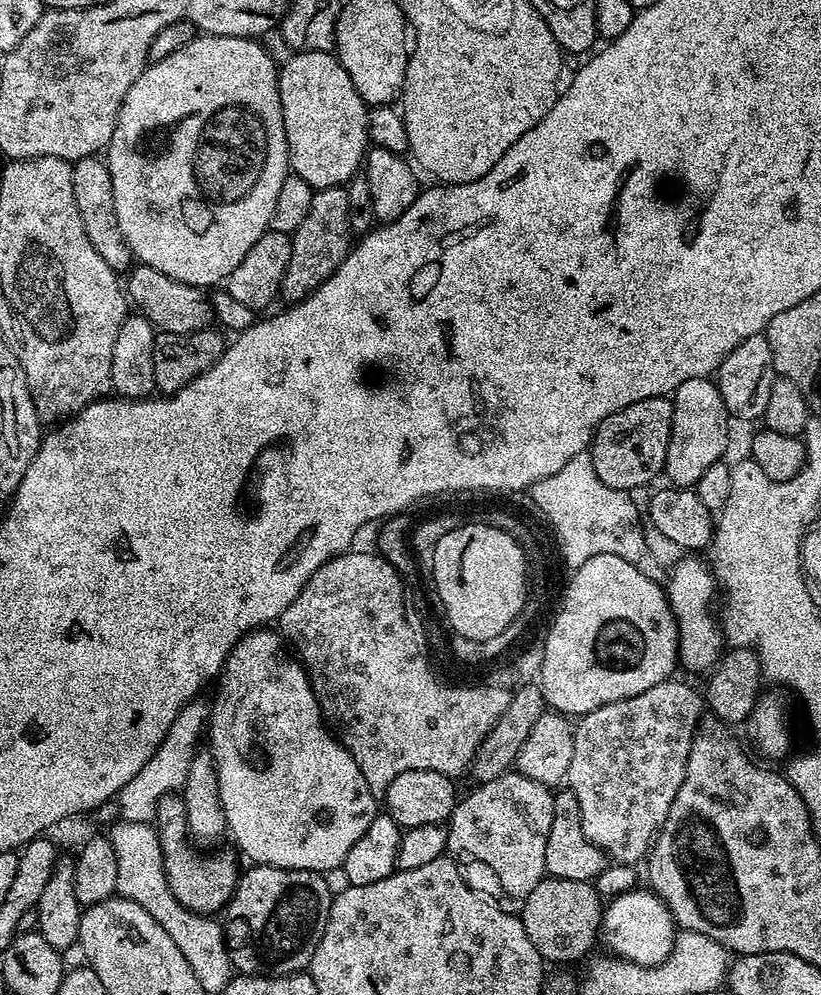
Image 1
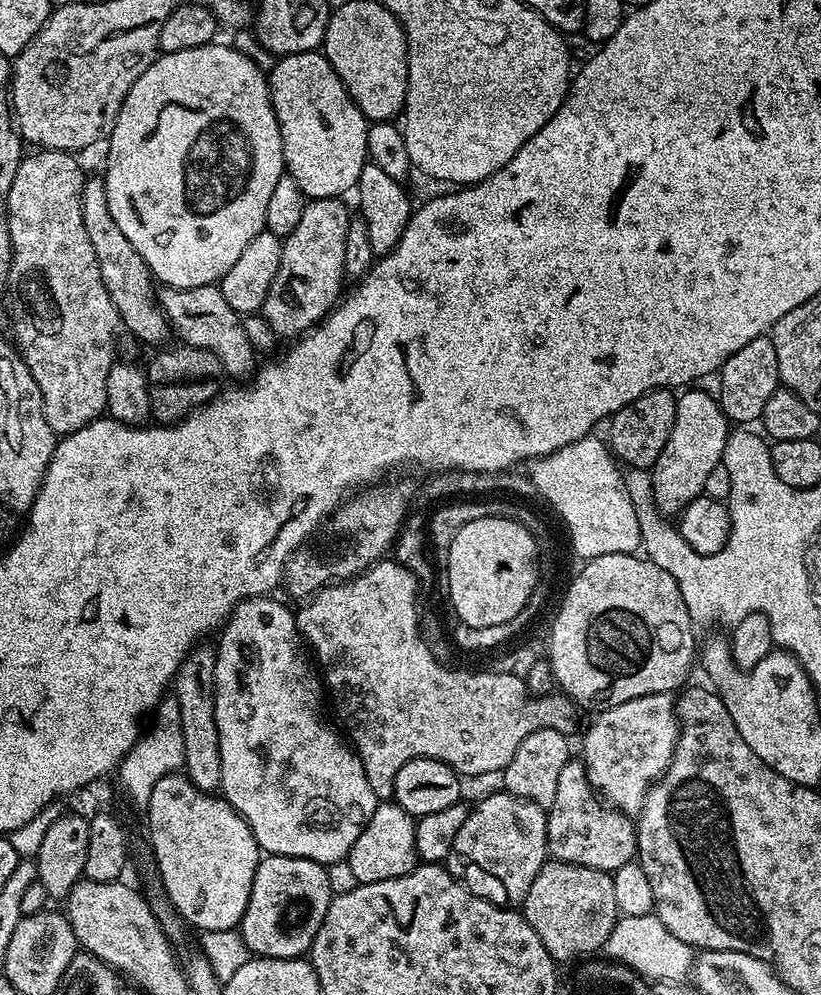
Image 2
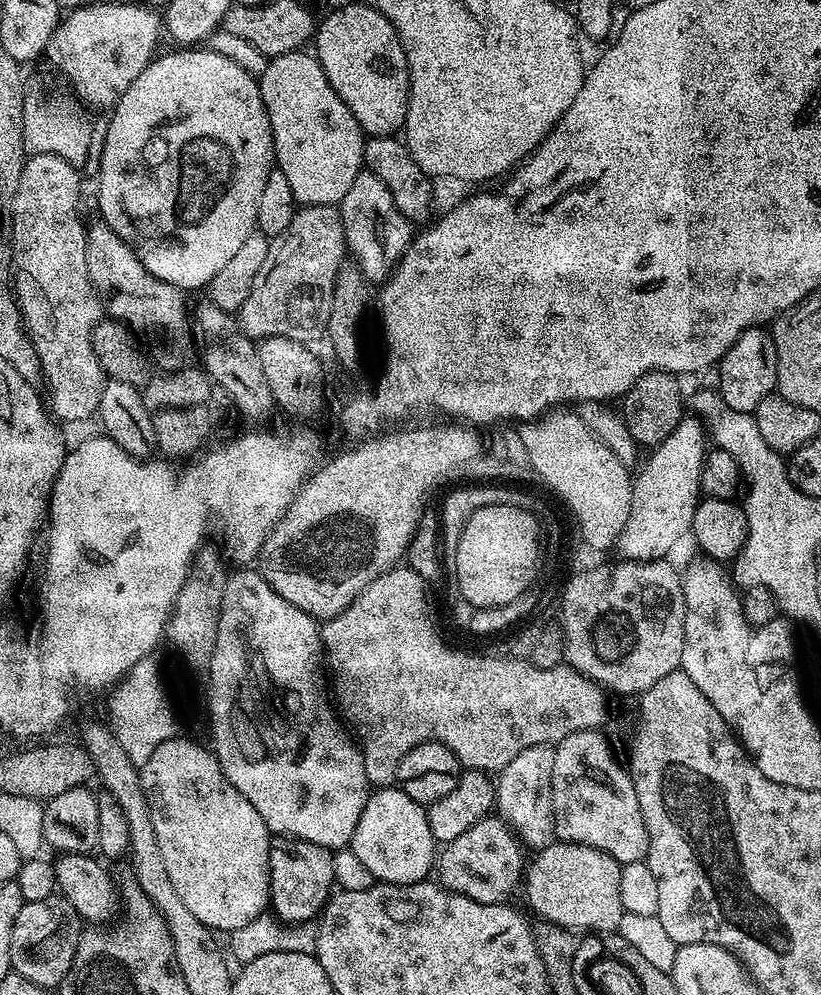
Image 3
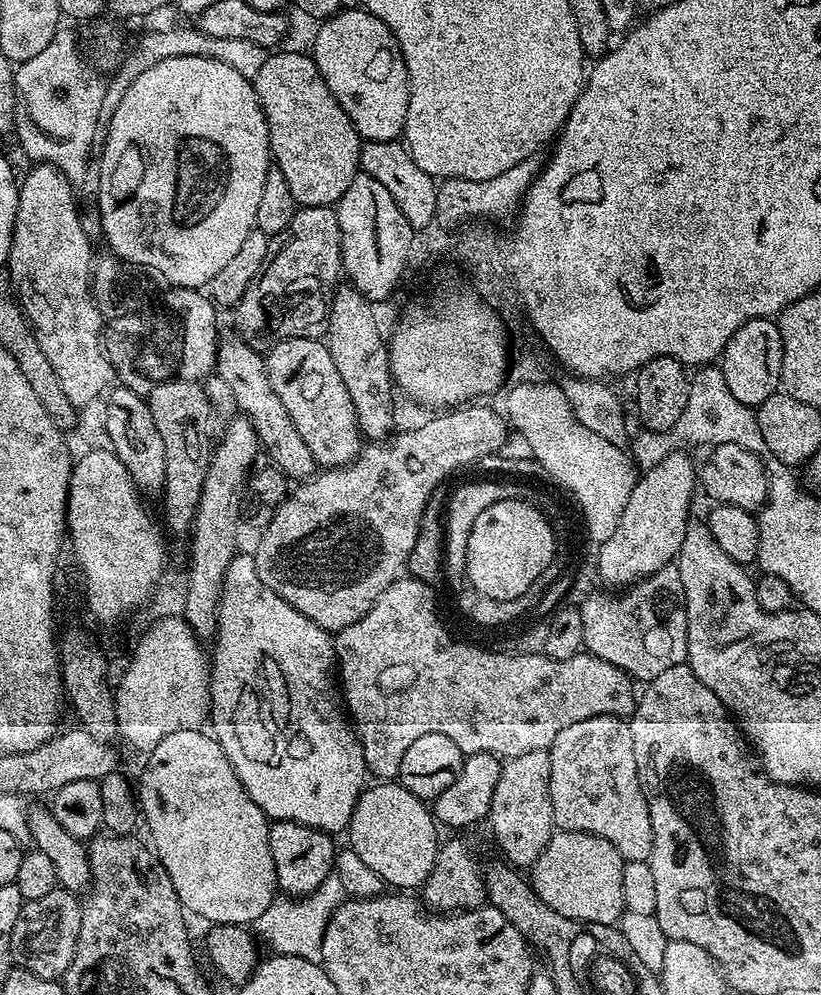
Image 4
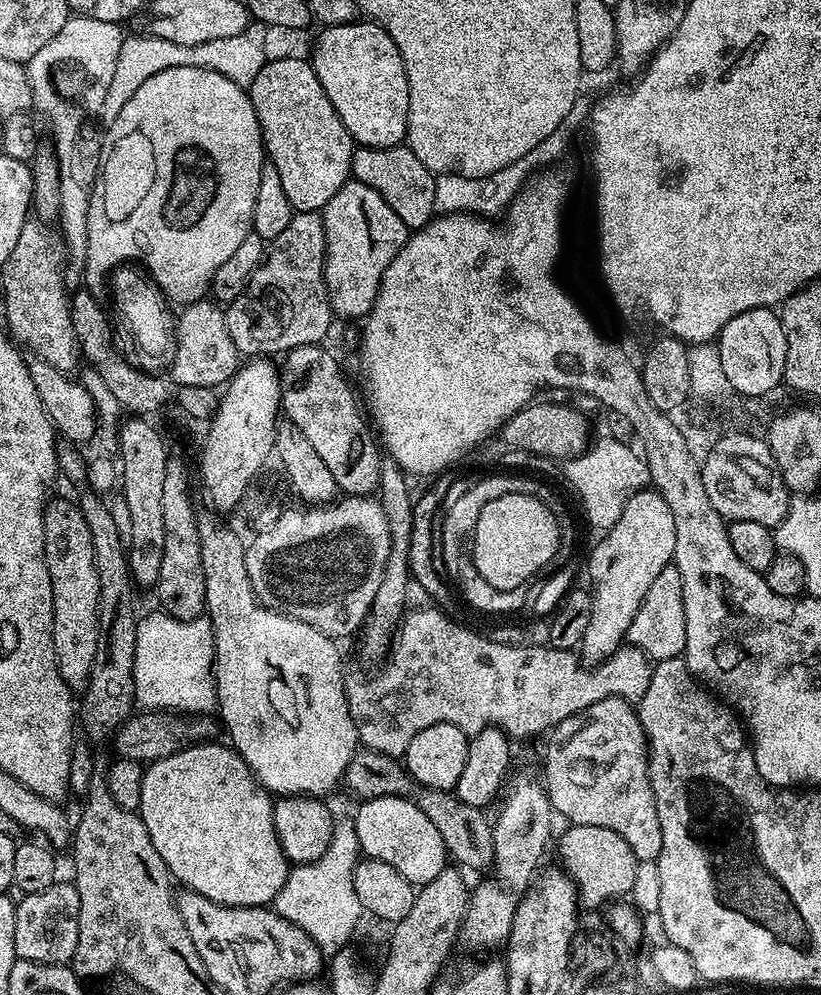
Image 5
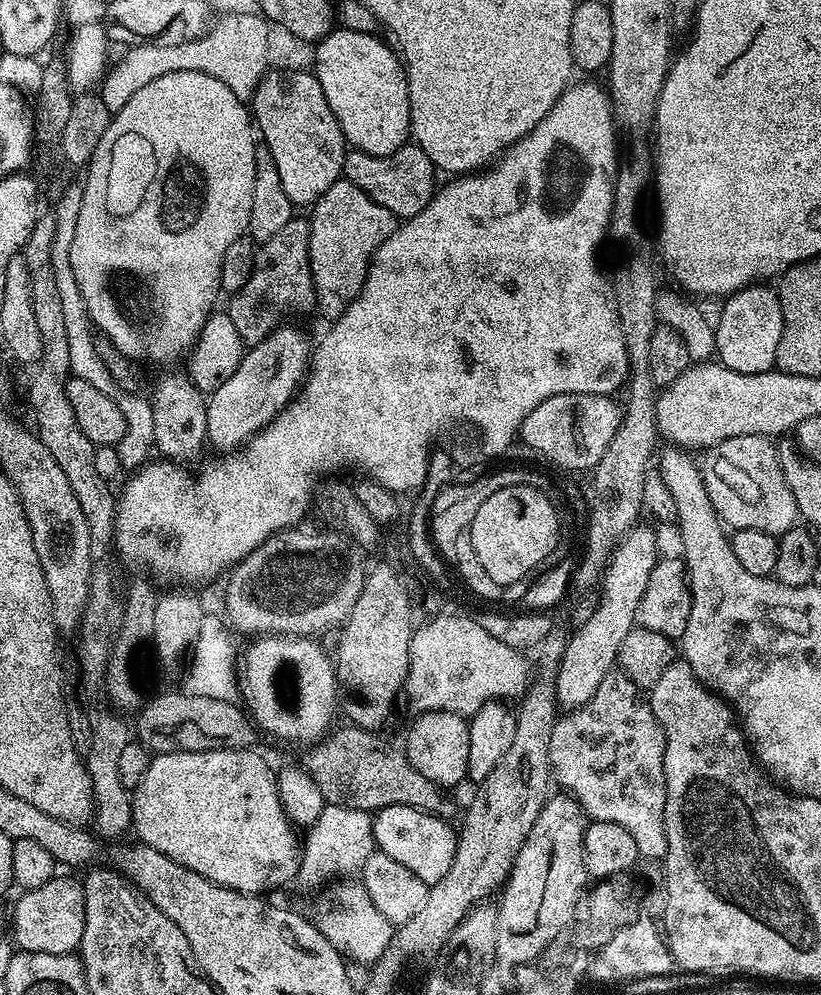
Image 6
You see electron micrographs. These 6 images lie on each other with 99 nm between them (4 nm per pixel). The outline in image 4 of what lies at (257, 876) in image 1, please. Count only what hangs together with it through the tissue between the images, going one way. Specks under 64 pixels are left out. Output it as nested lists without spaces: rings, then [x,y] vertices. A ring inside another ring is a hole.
[[[277,820],[269,827],[268,841],[270,854],[276,867],[276,883],[281,893],[292,898],[309,896],[327,876],[333,875],[337,845],[332,845],[333,837],[318,828],[311,828],[293,820]]]

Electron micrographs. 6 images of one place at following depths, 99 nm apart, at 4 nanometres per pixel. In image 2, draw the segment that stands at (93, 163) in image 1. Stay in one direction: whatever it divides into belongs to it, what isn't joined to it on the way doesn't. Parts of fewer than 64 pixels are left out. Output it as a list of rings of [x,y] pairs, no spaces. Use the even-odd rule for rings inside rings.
[[[89,175],[84,181],[82,223],[86,225],[86,235],[90,237],[90,246],[94,246],[94,258],[98,258],[102,282],[118,310],[121,325],[125,329],[128,327],[144,344],[163,345],[163,340],[170,336],[170,325],[158,303],[157,285],[144,259],[136,253],[134,246],[130,246],[130,242],[126,242],[126,234],[118,230],[118,222],[114,222],[110,215],[103,175]]]

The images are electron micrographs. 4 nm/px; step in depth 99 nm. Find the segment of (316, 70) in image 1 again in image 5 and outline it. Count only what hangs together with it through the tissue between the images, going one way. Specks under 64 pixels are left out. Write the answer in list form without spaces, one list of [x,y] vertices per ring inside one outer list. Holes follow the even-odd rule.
[[[280,56],[269,59],[262,66],[258,78],[246,89],[252,99],[254,114],[260,123],[260,133],[264,139],[267,159],[276,167],[282,178],[282,187],[286,189],[286,198],[292,203],[296,212],[320,212],[342,190],[342,186],[352,175],[352,150],[354,141],[351,134],[342,126],[342,118],[330,106],[318,74],[314,74],[307,59],[299,60],[296,56]]]

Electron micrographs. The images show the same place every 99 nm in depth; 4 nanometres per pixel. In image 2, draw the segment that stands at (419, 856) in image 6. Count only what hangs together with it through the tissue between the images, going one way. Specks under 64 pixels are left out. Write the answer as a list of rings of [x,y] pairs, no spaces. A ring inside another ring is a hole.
[[[395,802],[377,803],[374,814],[369,818],[368,824],[358,834],[358,842],[347,854],[347,862],[354,873],[357,884],[382,882],[390,878],[398,878],[402,874],[410,874],[418,867],[416,855],[416,820],[402,806]]]

